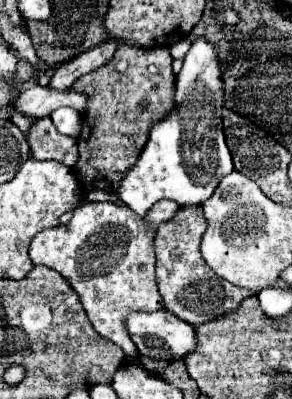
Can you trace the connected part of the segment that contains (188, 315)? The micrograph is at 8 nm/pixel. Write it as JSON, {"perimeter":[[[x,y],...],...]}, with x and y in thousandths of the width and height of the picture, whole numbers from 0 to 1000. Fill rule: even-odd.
{"perimeter":[[[692,514],[616,519],[603,544],[555,559],[534,584],[534,704],[562,769],[603,794],[651,815],[705,810],[781,779],[801,779],[829,749],[877,739],[870,729],[836,729],[767,699],[753,699],[685,639],[685,599],[705,579],[705,549]]]}

